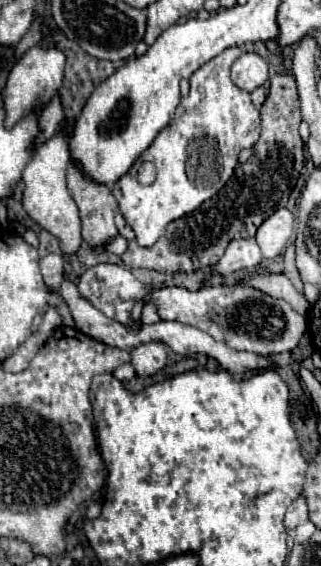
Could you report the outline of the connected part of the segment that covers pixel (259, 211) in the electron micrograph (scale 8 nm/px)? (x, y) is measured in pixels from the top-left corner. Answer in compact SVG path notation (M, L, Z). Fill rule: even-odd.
M278 74L270 80L270 92L260 108L260 118L262 134L254 146L254 156L236 168L234 176L216 196L212 196L188 216L182 216L180 220L168 224L166 234L154 246L140 248L136 242L130 242L128 250L122 254L122 262L128 268L150 268L166 274L212 268L226 252L230 236L232 240L254 236L256 228L276 210L278 198L280 206L288 204L288 196L294 190L304 166L304 142L298 134L298 126L302 120L300 102L296 82L290 74Z

